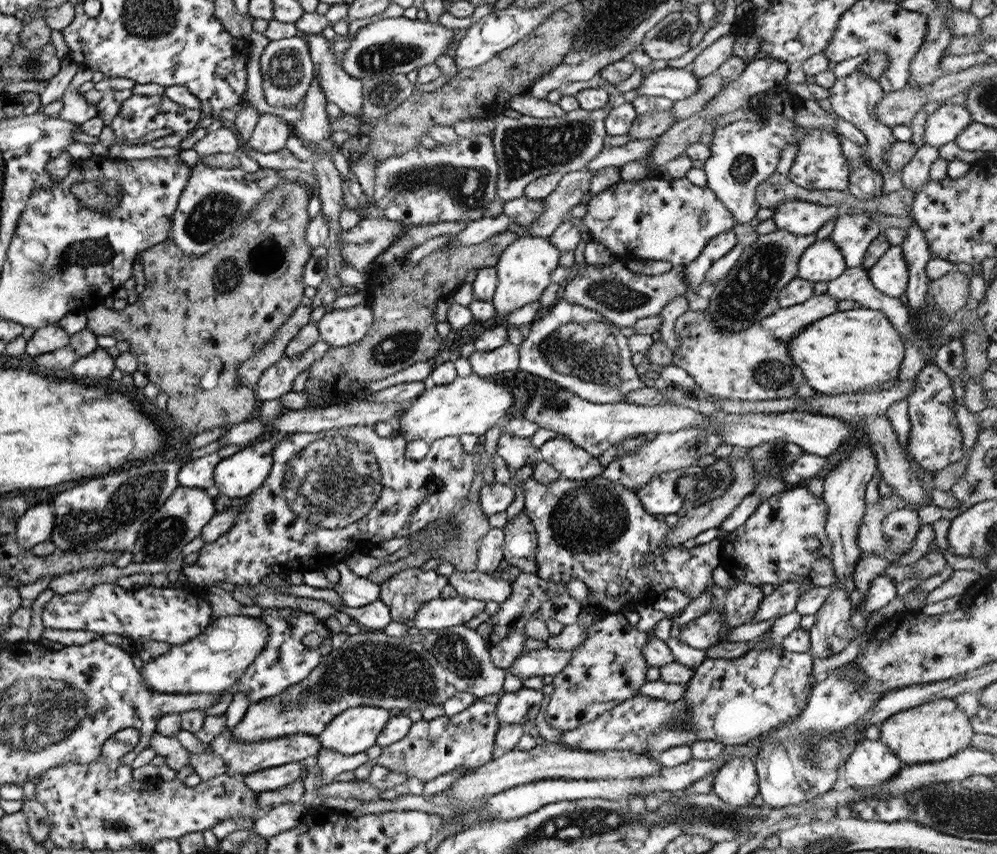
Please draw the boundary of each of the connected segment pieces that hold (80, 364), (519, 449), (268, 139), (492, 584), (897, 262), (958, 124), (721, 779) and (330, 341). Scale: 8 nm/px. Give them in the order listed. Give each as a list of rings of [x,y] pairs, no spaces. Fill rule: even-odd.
[[[97,348],[93,352],[75,359],[69,368],[73,376],[69,378],[77,381],[79,378],[106,378],[110,376],[113,368],[114,359],[105,349]]]
[[[501,434],[496,442],[496,453],[509,470],[517,470],[521,466],[532,467],[539,461],[538,449],[530,443],[530,438]]]
[[[270,113],[259,114],[256,125],[247,139],[253,151],[267,154],[284,149],[285,141],[291,136],[287,122]]]
[[[453,570],[447,582],[459,596],[483,602],[493,600],[499,604],[511,592],[510,584],[503,580],[497,571],[482,573],[477,570],[471,572]]]
[[[890,246],[866,271],[872,286],[881,295],[902,299],[908,270],[900,246]]]
[[[943,102],[932,114],[926,116],[923,130],[923,145],[937,148],[954,142],[957,134],[971,121],[970,112],[964,104]]]
[[[735,757],[723,763],[723,766],[714,774],[710,790],[720,799],[736,807],[751,805],[752,798],[758,793],[758,777],[752,760]]]
[[[369,300],[347,309],[331,309],[315,323],[320,340],[331,347],[357,342],[370,327],[372,310]]]

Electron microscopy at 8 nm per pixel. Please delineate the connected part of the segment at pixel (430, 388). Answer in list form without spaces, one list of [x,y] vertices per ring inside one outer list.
[[[471,372],[465,377],[456,376],[449,384],[427,385],[421,394],[405,404],[398,414],[396,432],[404,436],[406,442],[421,438],[426,443],[443,442],[447,436],[460,434],[484,434],[491,426],[495,426],[499,418],[508,414],[509,405],[513,402],[513,394],[507,385],[497,385],[492,379],[477,376]]]

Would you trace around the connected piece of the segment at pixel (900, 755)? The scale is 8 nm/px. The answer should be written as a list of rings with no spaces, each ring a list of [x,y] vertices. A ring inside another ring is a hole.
[[[937,698],[888,716],[878,725],[879,740],[903,764],[942,761],[970,746],[974,732],[970,719],[957,708],[954,699]]]

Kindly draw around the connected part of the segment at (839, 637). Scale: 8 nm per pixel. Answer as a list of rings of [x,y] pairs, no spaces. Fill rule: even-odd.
[[[830,587],[833,588],[830,590]],[[833,587],[829,588],[824,603],[814,614],[815,623],[809,632],[810,647],[807,654],[814,654],[817,658],[827,658],[841,652],[849,644],[851,628],[849,619],[852,606],[847,599],[849,591]]]

